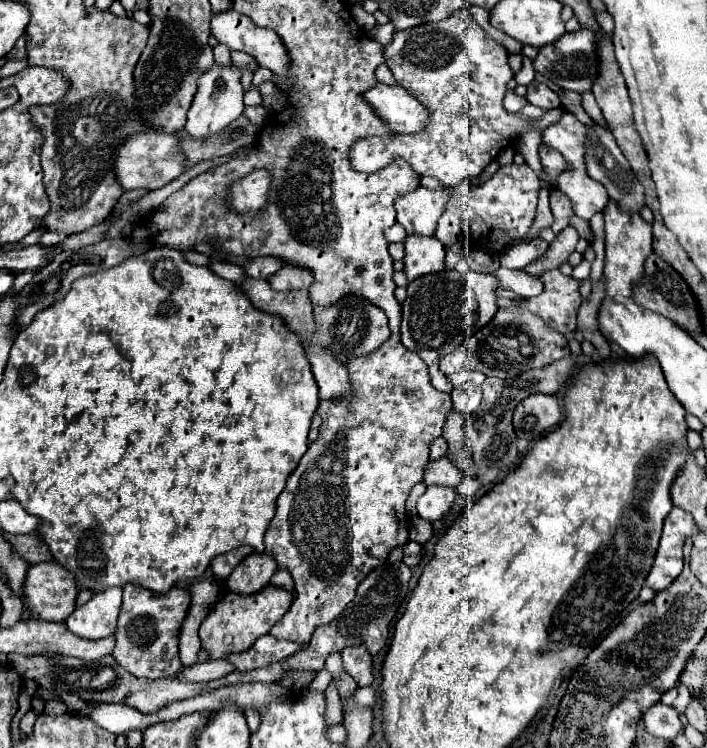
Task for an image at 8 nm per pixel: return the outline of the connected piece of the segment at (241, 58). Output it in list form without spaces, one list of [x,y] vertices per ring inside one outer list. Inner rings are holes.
[[[230,51],[230,55],[232,55],[232,61],[234,61],[234,67],[250,67],[252,71],[258,67],[258,63],[254,61],[254,57],[250,57],[250,55],[246,55],[246,53],[240,53],[240,51]]]

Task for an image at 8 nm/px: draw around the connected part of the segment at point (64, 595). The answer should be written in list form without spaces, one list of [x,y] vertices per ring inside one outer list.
[[[56,561],[30,565],[24,583],[24,597],[26,597],[24,617],[44,619],[44,621],[64,621],[76,607],[76,595],[78,595],[78,585],[72,571],[66,571]]]

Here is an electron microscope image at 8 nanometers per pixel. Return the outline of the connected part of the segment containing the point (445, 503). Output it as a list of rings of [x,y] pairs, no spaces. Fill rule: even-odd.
[[[432,485],[418,499],[418,515],[424,521],[430,521],[430,523],[438,521],[450,511],[454,499],[456,499],[456,491],[454,489],[442,487],[442,485]]]

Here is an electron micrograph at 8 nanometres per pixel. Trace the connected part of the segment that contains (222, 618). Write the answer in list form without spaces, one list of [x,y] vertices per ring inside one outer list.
[[[272,583],[254,595],[238,595],[228,591],[200,625],[202,647],[210,653],[212,659],[222,659],[230,653],[246,651],[258,637],[266,635],[274,627],[274,623],[282,619],[282,615],[286,615],[292,601],[294,601],[292,591],[276,587]]]

